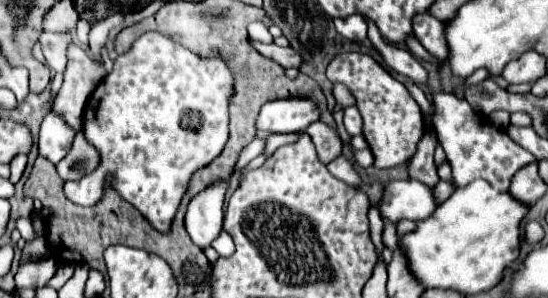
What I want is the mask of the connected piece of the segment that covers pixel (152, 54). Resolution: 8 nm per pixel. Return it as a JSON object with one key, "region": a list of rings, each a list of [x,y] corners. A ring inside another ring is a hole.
{"region":[[[145,32],[143,36],[139,36],[139,38],[133,42],[133,46],[131,46],[125,54],[121,54],[121,56],[115,58],[113,72],[111,72],[109,76],[105,76],[105,78],[97,84],[97,88],[93,90],[93,94],[91,94],[89,100],[87,100],[87,106],[85,106],[85,112],[83,112],[83,118],[85,118],[83,134],[85,134],[85,140],[89,140],[89,142],[97,148],[97,152],[101,152],[101,164],[97,166],[97,170],[93,170],[89,176],[83,176],[81,180],[71,180],[71,182],[67,180],[67,182],[63,184],[65,196],[67,196],[71,202],[79,204],[79,206],[94,206],[99,202],[99,198],[101,198],[101,194],[103,194],[101,190],[103,190],[103,184],[105,184],[105,174],[113,174],[113,178],[115,178],[115,180],[113,180],[113,188],[115,188],[127,202],[131,202],[133,206],[137,206],[139,212],[141,212],[157,230],[165,232],[165,230],[169,228],[169,224],[171,224],[175,212],[177,212],[177,206],[179,206],[179,202],[181,202],[185,190],[187,190],[187,184],[189,184],[191,174],[197,172],[199,168],[207,166],[207,164],[209,164],[213,158],[217,158],[217,156],[221,154],[221,150],[225,148],[225,142],[227,142],[227,138],[229,138],[229,130],[227,130],[227,126],[229,126],[229,100],[233,98],[233,92],[235,92],[235,76],[233,76],[233,70],[229,68],[229,64],[225,64],[225,60],[221,60],[221,56],[201,58],[201,56],[193,54],[191,50],[183,48],[181,44],[169,40],[169,38],[163,36],[163,34]]]}

